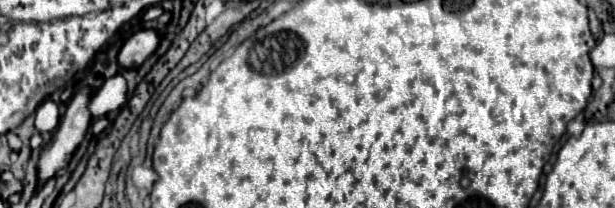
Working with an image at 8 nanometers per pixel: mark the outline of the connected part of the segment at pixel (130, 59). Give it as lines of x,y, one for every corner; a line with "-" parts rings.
143,29
129,37
117,55
117,63
121,69
141,67
143,61
157,49
159,37
153,29

